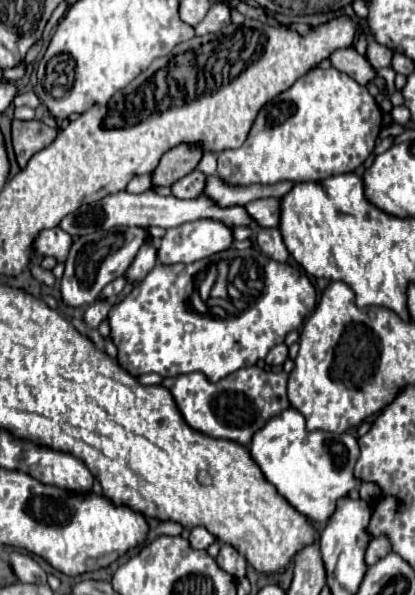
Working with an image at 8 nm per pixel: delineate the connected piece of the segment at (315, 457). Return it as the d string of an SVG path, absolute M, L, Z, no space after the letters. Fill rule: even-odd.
M295 407L283 409L271 417L265 427L253 433L249 443L251 459L261 467L265 479L307 519L325 523L327 515L335 511L339 497L347 495L359 481L353 477L353 467L359 457L357 439L349 433L335 435L325 431L311 433L305 427L305 419ZM323 435L323 439L315 437Z

